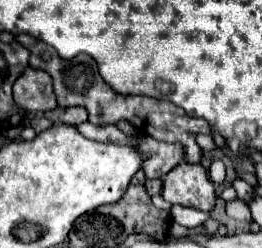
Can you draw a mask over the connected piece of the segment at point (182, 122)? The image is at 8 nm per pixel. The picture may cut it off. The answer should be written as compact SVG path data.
M19 34L17 42L21 46L25 46L31 52L31 60L29 66L35 70L43 70L53 78L53 86L55 86L55 96L61 108L67 106L83 106L89 112L89 122L91 124L115 124L117 120L129 120L135 128L145 128L145 126L153 126L153 130L157 132L157 140L163 142L181 142L185 146L185 160L187 162L199 162L201 160L201 148L197 146L193 134L209 134L211 128L209 124L201 118L191 118L185 114L185 110L177 108L175 104L171 104L169 100L157 100L151 96L123 96L119 92L115 92L99 74L97 70L97 62L89 56L89 54L79 54L71 60L63 60L55 48L43 44L41 40L35 40L33 36L27 34Z

